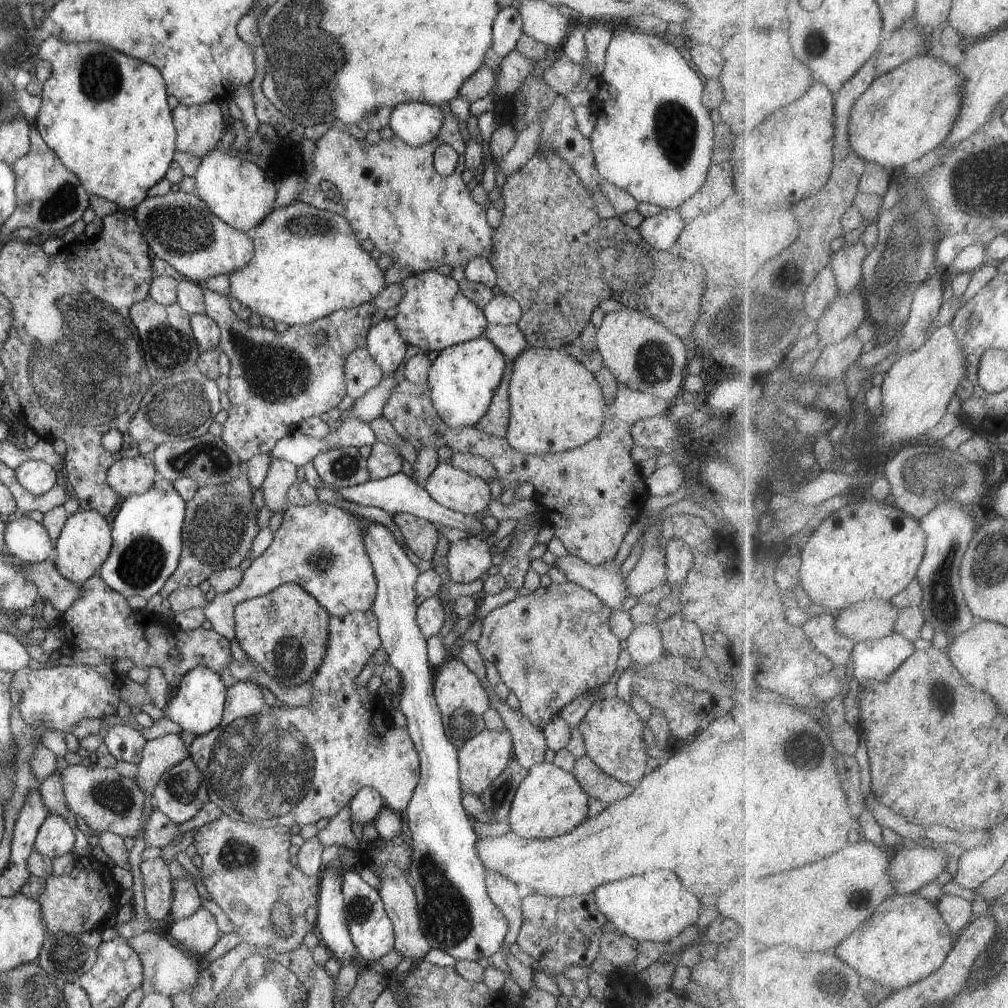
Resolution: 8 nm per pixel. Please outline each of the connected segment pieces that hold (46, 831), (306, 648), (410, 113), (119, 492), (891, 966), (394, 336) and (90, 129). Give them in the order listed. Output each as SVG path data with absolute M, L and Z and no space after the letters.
M49 814L38 830L35 851L54 859L71 853L75 846L75 831L60 814Z
M285 583L269 594L246 600L234 610L235 638L248 659L258 662L263 670L284 685L300 686L310 681L314 670L322 664L328 647L328 626L331 616L298 584Z
M404 102L394 106L389 126L409 146L422 146L438 137L442 129L442 110L438 105Z
M135 451L114 462L107 472L108 486L117 496L126 499L145 494L157 478L157 471L150 457Z
M900 893L888 898L865 926L842 942L838 954L864 978L870 977L875 984L900 991L941 970L954 951L956 939L938 904L920 893Z
M390 318L380 320L368 332L366 348L370 357L388 376L394 374L407 351L407 343L398 334L398 328Z
M51 37L38 43L37 46L40 59L50 62L52 74L42 86L42 92L40 92L42 106L38 116L36 116L34 127L38 130L38 133L42 136L50 150L58 156L62 164L74 176L78 176L80 184L84 186L84 190L88 192L88 195L105 198L112 204L116 204L118 210L125 209L126 212L131 213L142 200L146 200L148 190L165 178L176 152L176 126L174 126L172 110L168 106L167 100L169 95L166 89L166 82L162 78L162 72L156 70L149 63L138 61L130 56L124 56L124 54L120 54L120 52L116 52L116 50L98 42L64 42L60 38Z

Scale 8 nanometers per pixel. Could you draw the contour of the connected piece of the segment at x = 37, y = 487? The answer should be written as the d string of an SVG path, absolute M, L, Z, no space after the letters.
M29 459L26 462L22 462L14 472L16 472L18 482L32 496L42 496L57 483L61 483L59 470L46 462L38 460Z

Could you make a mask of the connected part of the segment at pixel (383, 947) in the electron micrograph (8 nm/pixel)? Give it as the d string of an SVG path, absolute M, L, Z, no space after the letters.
M355 869L342 875L342 893L346 910L346 923L360 961L369 965L394 949L395 938L392 920L386 914L379 892L366 884Z

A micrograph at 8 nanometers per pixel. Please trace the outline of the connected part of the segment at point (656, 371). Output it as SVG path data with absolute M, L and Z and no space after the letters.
M624 306L620 311L605 314L597 330L597 350L617 383L669 403L679 400L689 365L686 340L672 334L656 318Z

